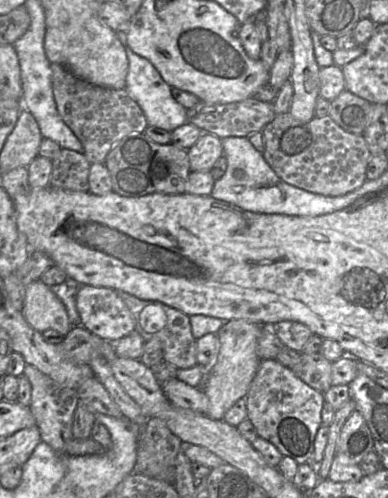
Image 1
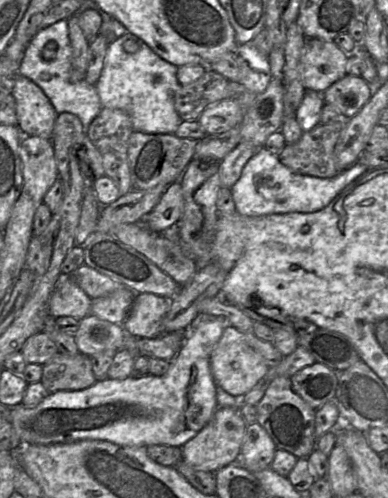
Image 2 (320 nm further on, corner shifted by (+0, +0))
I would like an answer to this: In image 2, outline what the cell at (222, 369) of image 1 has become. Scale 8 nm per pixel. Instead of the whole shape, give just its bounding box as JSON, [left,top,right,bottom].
[181,407,247,473]

